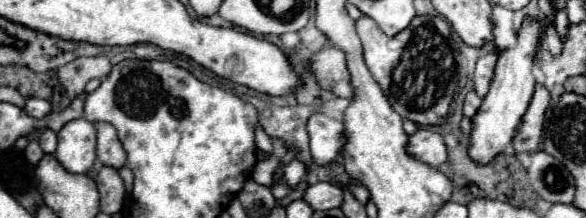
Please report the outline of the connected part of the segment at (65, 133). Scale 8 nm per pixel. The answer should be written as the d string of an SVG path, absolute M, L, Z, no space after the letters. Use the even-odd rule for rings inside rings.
M81 117L63 125L57 137L57 161L71 173L89 173L95 163L95 125Z

